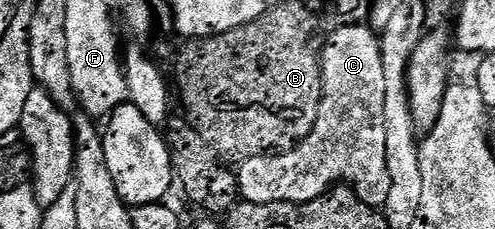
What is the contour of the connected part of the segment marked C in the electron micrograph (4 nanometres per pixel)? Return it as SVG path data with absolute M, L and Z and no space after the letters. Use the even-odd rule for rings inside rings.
M367 24L340 25L327 38L320 67L324 71L324 94L318 107L318 119L310 135L299 145L275 155L250 157L239 162L240 197L250 203L312 201L333 185L346 184L368 205L383 207L390 195L390 171L386 171L386 71L381 38Z

